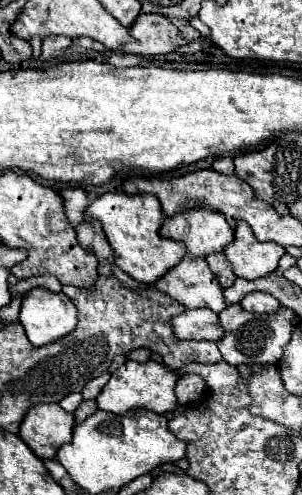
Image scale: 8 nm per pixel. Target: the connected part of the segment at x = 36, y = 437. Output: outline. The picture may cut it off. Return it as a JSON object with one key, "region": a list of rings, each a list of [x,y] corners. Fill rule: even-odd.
{"region":[[[51,402],[51,404],[35,404],[29,408],[29,412],[25,414],[25,420],[21,424],[21,432],[19,436],[23,438],[23,442],[39,456],[39,458],[53,458],[57,448],[61,444],[67,444],[73,436],[73,426],[75,426],[75,418],[73,414],[65,412],[59,404]]]}

